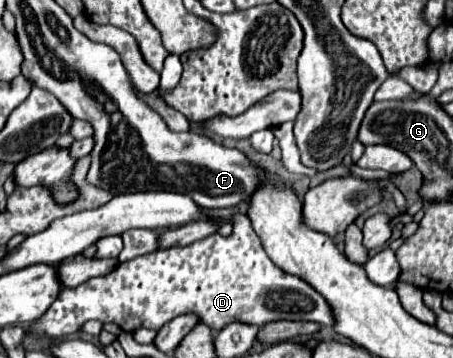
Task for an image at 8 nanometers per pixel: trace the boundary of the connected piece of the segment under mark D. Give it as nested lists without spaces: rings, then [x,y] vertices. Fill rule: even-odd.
[[[236,213],[232,217],[234,227],[228,237],[222,237],[218,233],[212,233],[210,237],[204,237],[200,241],[194,241],[188,247],[182,249],[164,249],[162,253],[154,251],[148,255],[140,255],[132,261],[120,263],[112,273],[94,277],[74,289],[62,289],[54,305],[48,307],[48,311],[36,319],[30,327],[30,335],[36,337],[48,337],[52,341],[60,341],[66,335],[72,335],[80,329],[84,321],[98,319],[102,323],[116,323],[122,331],[136,331],[140,327],[154,329],[158,331],[164,323],[170,319],[184,315],[184,313],[194,313],[200,323],[208,325],[212,331],[220,331],[230,323],[246,323],[246,325],[266,325],[270,321],[280,321],[280,319],[290,319],[290,321],[314,321],[320,325],[332,327],[332,313],[330,307],[326,305],[324,297],[316,293],[306,281],[284,273],[280,267],[276,267],[266,251],[262,249],[262,243],[258,235],[252,229],[252,223],[248,215]],[[270,293],[302,293],[302,297],[270,297]]]

